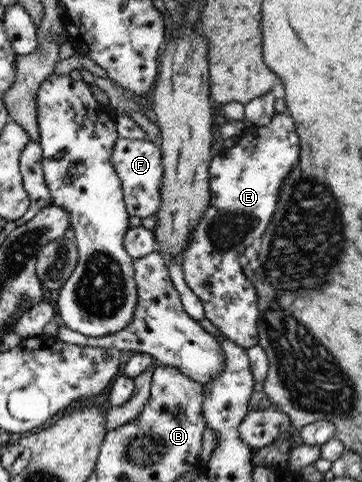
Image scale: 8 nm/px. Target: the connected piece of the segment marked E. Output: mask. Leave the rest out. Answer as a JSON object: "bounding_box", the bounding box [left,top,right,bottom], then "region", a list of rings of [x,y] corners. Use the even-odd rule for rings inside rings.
{"bounding_box":[182,113,299,350],"region":[[[276,113],[271,123],[267,126],[263,126],[263,129],[245,129],[245,135],[241,141],[237,141],[237,145],[234,145],[232,148],[227,149],[227,153],[223,155],[221,152],[212,156],[211,163],[209,164],[209,175],[210,175],[210,202],[209,207],[205,210],[205,213],[202,215],[202,218],[199,220],[197,227],[192,229],[192,232],[189,234],[188,240],[186,241],[186,246],[182,251],[182,268],[184,273],[184,280],[186,284],[191,288],[191,291],[195,292],[195,295],[199,298],[199,301],[203,304],[205,318],[219,329],[219,331],[225,335],[229,340],[233,341],[237,346],[243,347],[245,350],[253,346],[257,346],[257,318],[258,318],[258,295],[256,294],[256,289],[254,285],[247,280],[243,272],[243,256],[245,249],[249,247],[253,241],[259,240],[263,235],[263,232],[266,230],[268,223],[271,221],[271,216],[274,214],[275,208],[278,204],[278,197],[281,186],[283,185],[283,180],[287,179],[288,175],[292,172],[294,165],[299,161],[299,136],[296,130],[295,122],[290,117],[289,113]]]}

